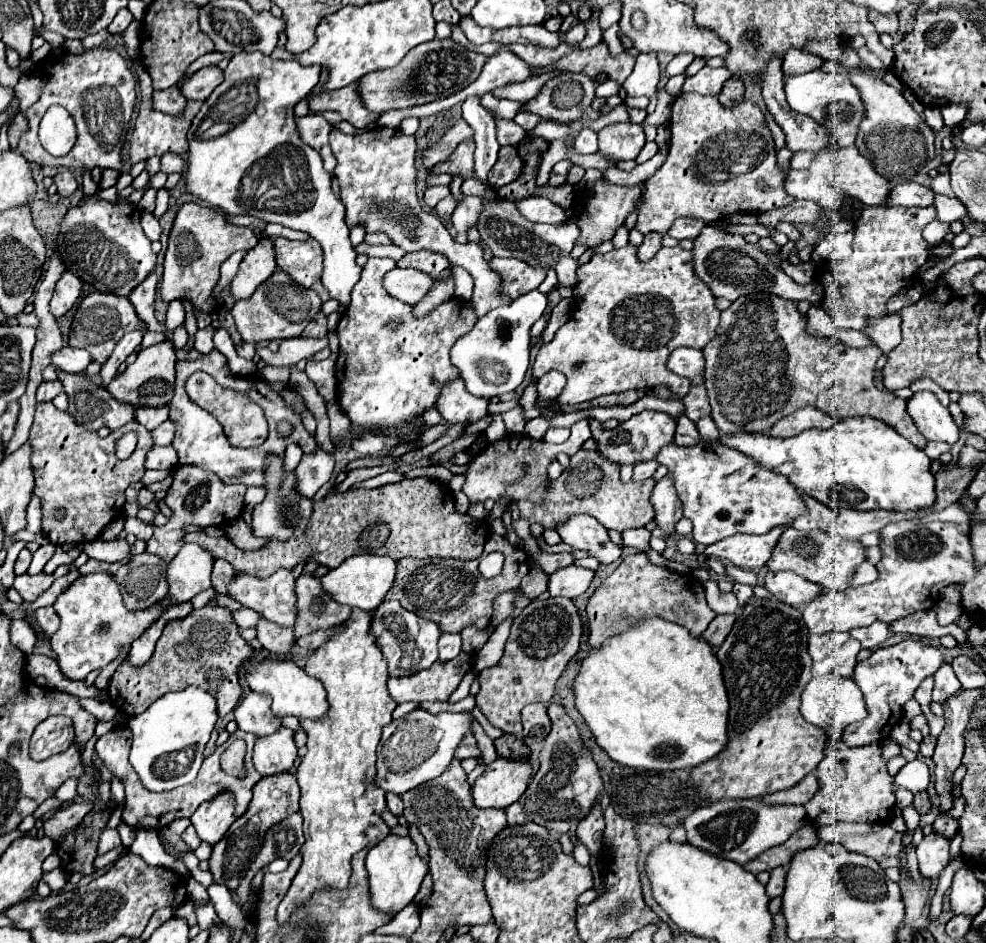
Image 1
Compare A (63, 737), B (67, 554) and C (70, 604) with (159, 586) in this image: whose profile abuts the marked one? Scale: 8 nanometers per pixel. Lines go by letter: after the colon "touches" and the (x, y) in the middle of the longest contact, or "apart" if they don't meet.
A: apart
B: apart
C: touches (123, 599)

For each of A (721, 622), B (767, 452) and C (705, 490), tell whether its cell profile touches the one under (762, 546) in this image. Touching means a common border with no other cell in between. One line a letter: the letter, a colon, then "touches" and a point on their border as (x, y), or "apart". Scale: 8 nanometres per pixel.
A: apart
B: apart
C: touches (745, 533)

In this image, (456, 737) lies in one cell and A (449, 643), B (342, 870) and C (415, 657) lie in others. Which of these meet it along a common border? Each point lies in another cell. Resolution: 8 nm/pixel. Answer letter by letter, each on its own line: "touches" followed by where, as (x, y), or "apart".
A: apart
B: touches (376, 759)
C: apart

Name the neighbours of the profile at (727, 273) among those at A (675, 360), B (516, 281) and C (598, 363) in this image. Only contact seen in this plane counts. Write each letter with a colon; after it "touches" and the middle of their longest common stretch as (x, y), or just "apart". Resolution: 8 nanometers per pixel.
A: apart
B: apart
C: touches (699, 277)

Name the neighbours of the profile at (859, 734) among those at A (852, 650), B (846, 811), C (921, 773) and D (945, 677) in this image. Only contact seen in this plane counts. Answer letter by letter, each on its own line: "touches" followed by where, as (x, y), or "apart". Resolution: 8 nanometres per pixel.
A: touches (853, 669)
B: touches (859, 745)
C: apart
D: touches (937, 669)

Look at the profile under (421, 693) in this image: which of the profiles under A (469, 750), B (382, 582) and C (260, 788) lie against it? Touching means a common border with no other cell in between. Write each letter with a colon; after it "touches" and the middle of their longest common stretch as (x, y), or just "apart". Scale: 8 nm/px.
A: apart
B: apart
C: apart

